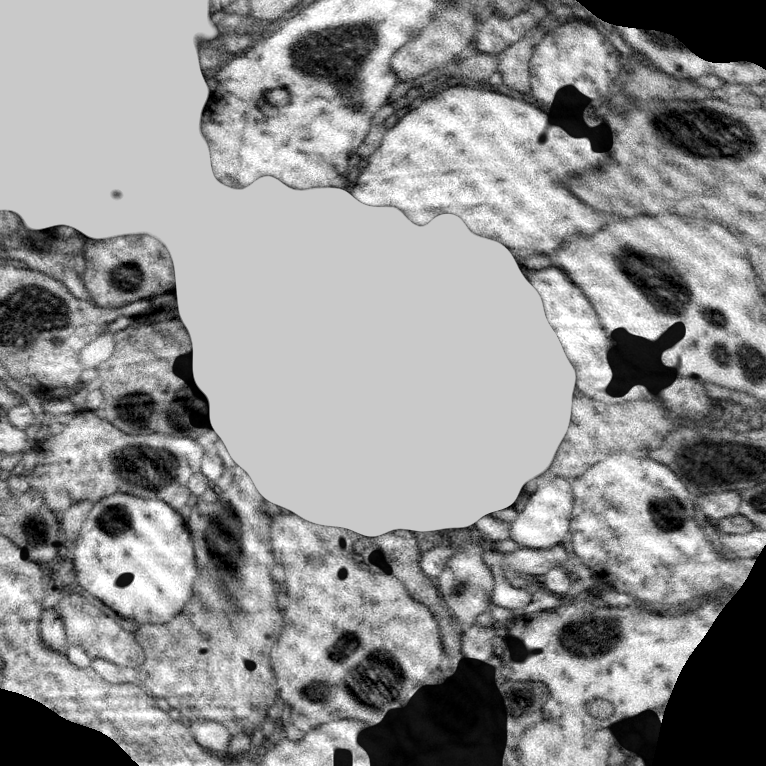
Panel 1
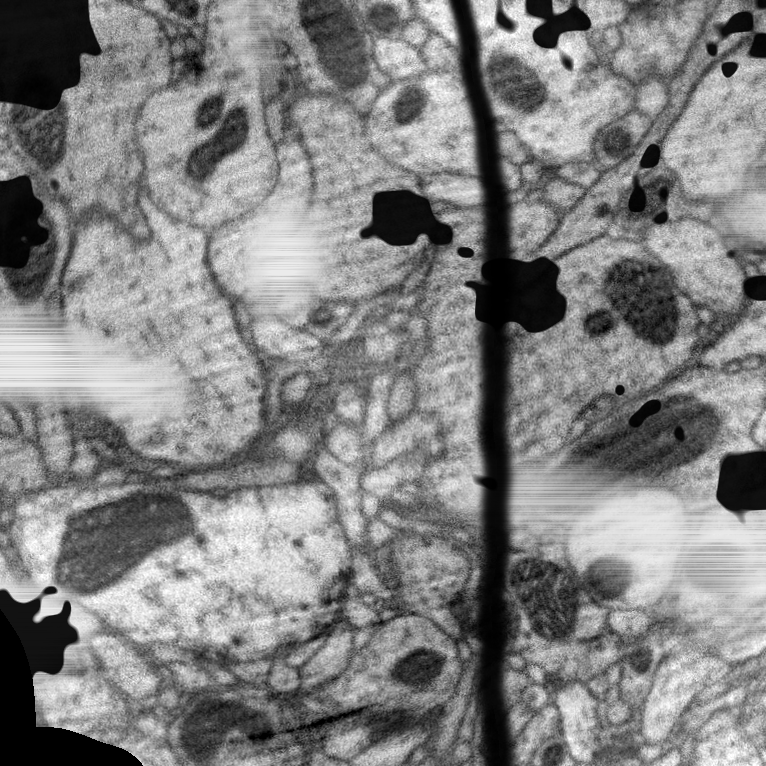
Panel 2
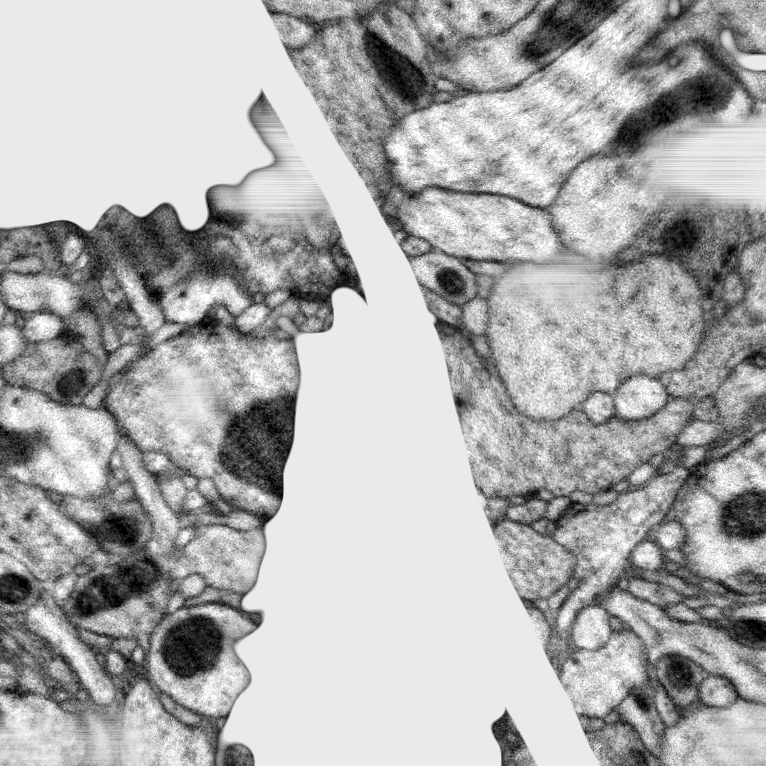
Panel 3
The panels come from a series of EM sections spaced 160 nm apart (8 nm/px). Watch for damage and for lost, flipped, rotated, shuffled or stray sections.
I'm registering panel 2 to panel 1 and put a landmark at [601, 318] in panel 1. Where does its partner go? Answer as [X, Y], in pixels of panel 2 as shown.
[247, 204]

